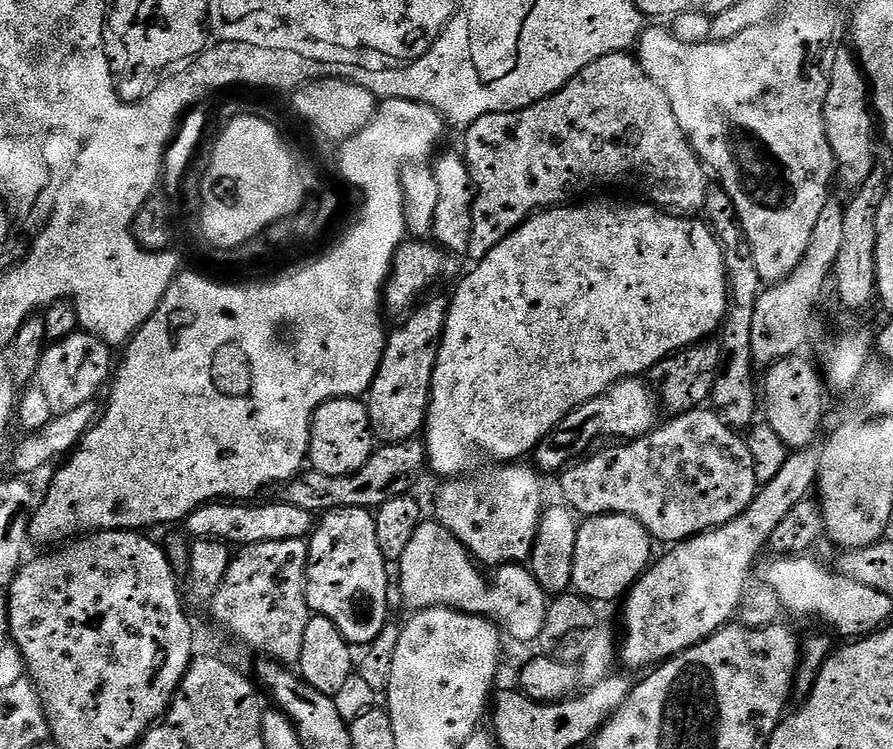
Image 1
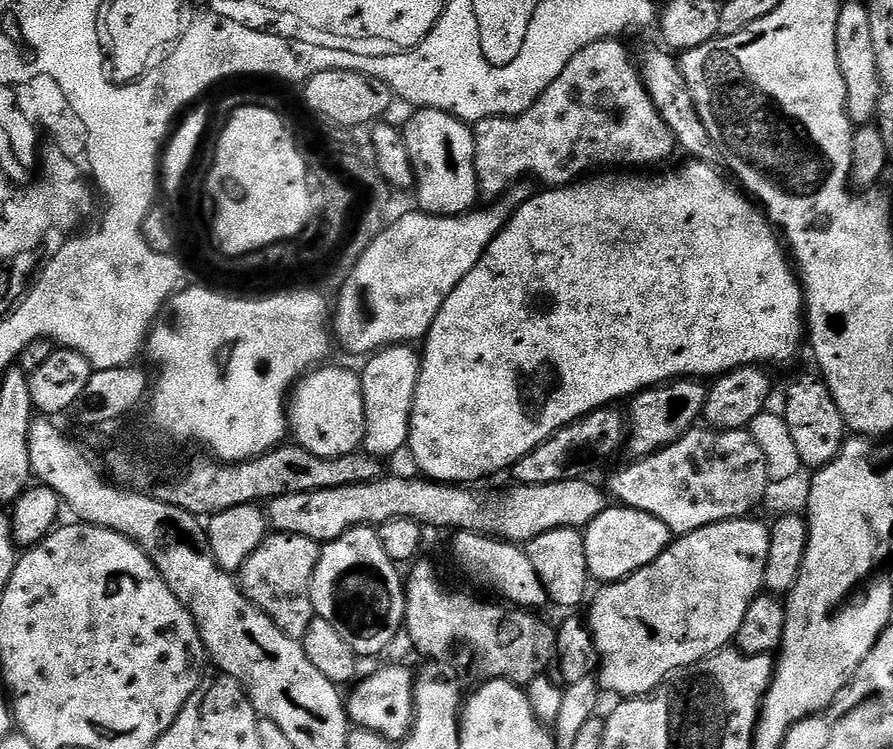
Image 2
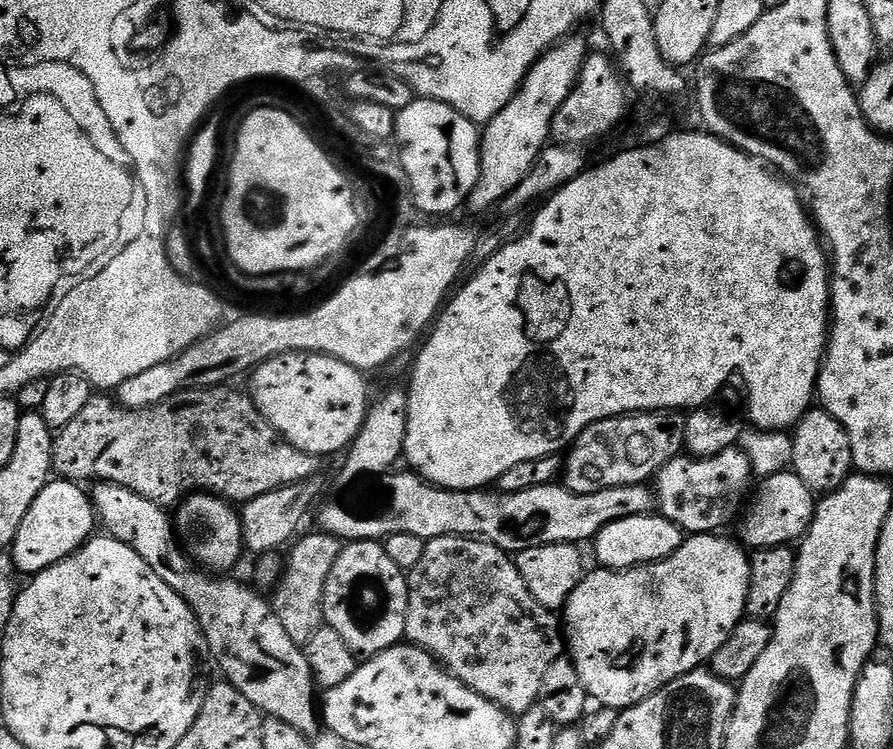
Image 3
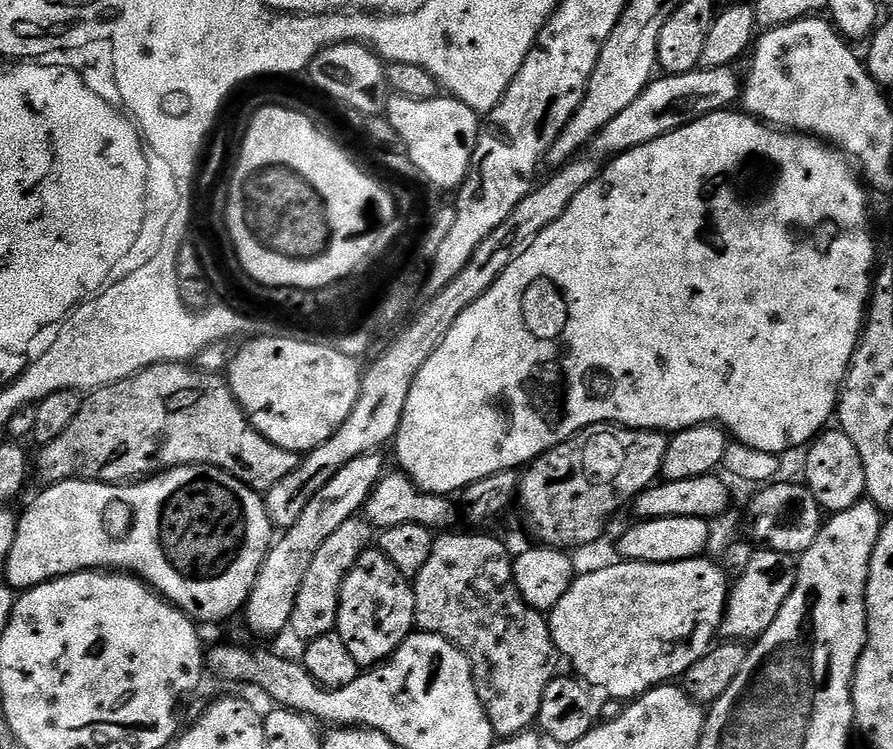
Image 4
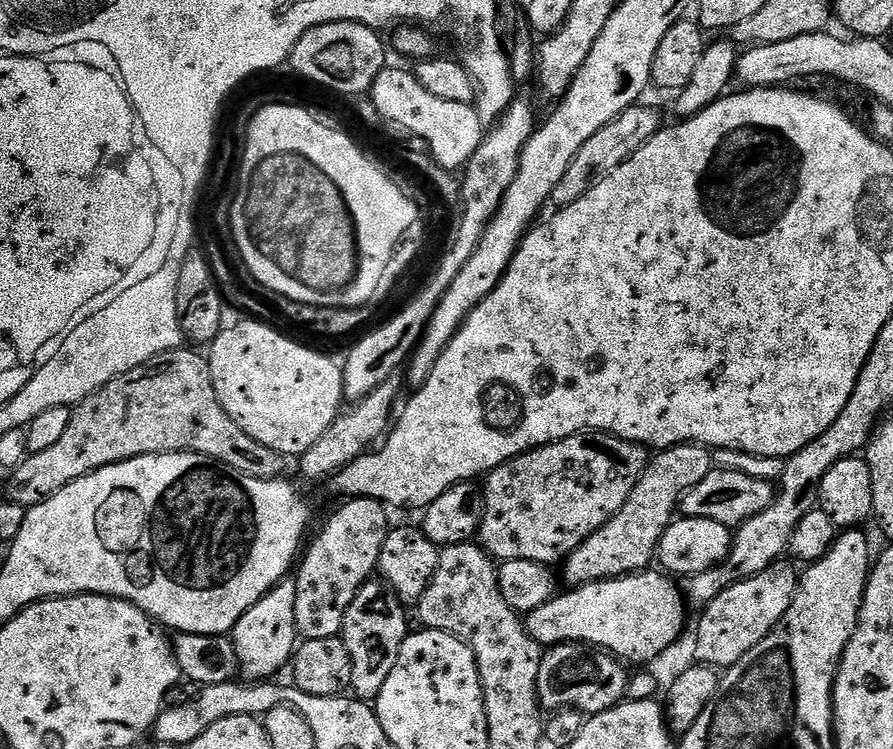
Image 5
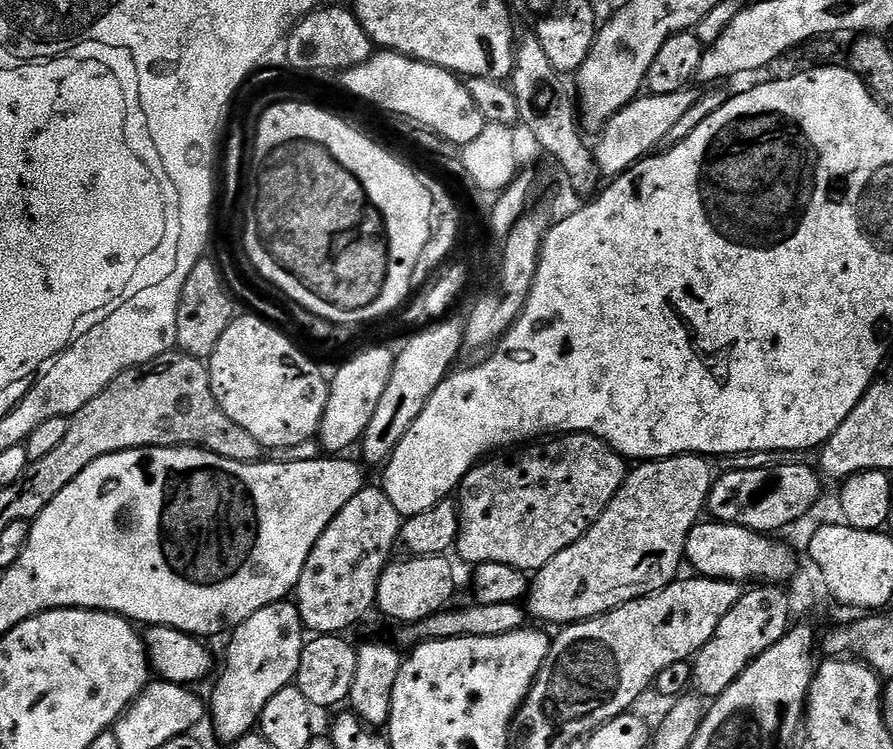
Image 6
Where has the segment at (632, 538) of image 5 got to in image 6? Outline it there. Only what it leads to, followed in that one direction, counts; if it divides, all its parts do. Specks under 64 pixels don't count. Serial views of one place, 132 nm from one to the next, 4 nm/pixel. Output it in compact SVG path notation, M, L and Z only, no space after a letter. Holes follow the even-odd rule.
M695 454L637 463L590 530L586 530L578 542L566 546L562 554L550 558L550 562L531 577L526 597L531 619L533 616L555 626L577 624L579 620L604 616L626 602L653 596L677 579L681 575L680 563L683 565L686 560L684 551L688 535L701 523L703 516L700 515L705 515L708 495L712 493L714 471L708 464L711 463L705 457Z

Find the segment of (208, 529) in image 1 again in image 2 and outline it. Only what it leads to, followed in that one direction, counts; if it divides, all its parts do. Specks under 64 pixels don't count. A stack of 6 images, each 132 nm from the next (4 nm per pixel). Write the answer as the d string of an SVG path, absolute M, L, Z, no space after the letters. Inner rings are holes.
M385 475L373 484L355 484L342 486L334 490L318 490L317 492L299 492L289 496L280 496L276 500L267 501L266 514L269 518L270 528L273 533L285 532L286 534L302 534L306 538L314 538L321 542L339 540L352 528L367 528L379 526L406 518L415 520L421 526L432 528L452 528L451 530L478 532L484 536L495 537L497 540L508 541L521 546L528 545L538 534L546 534L550 530L559 528L585 529L598 514L602 514L610 506L609 497L605 491L596 484L591 484L591 479L563 480L546 486L526 486L516 484L505 492L475 492L472 486L457 486L455 484L437 484L427 478L420 480L403 480L400 476Z

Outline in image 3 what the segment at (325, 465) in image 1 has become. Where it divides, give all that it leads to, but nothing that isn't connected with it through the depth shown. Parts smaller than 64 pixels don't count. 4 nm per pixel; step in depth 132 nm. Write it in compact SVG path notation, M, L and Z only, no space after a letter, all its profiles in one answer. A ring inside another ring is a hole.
M287 352L263 361L254 369L250 376L250 395L266 422L270 422L270 426L274 426L274 430L285 440L306 454L327 458L335 452L340 454L347 450L362 430L370 407L368 384L364 376L361 369L321 352Z

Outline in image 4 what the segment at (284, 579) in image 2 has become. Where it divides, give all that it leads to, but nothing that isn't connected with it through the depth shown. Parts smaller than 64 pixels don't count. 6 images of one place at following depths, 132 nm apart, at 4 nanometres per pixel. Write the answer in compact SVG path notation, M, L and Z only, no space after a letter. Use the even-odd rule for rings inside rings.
M353 518L342 522L342 527L335 534L330 534L326 542L322 542L318 554L314 554L314 562L310 562L310 571L302 582L302 590L298 590L298 602L294 602L290 632L293 632L300 642L322 638L336 631L342 582L346 582L346 574L354 570L354 562L358 562L360 555L368 551L373 540L372 525L363 518Z

